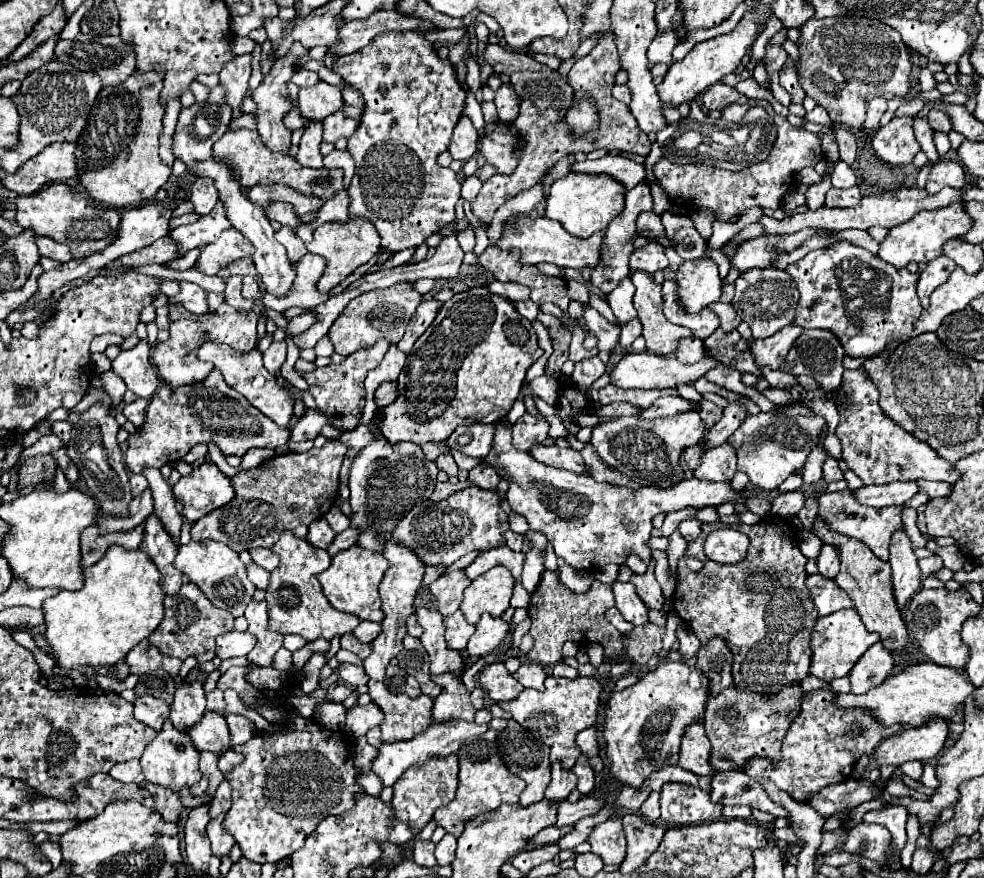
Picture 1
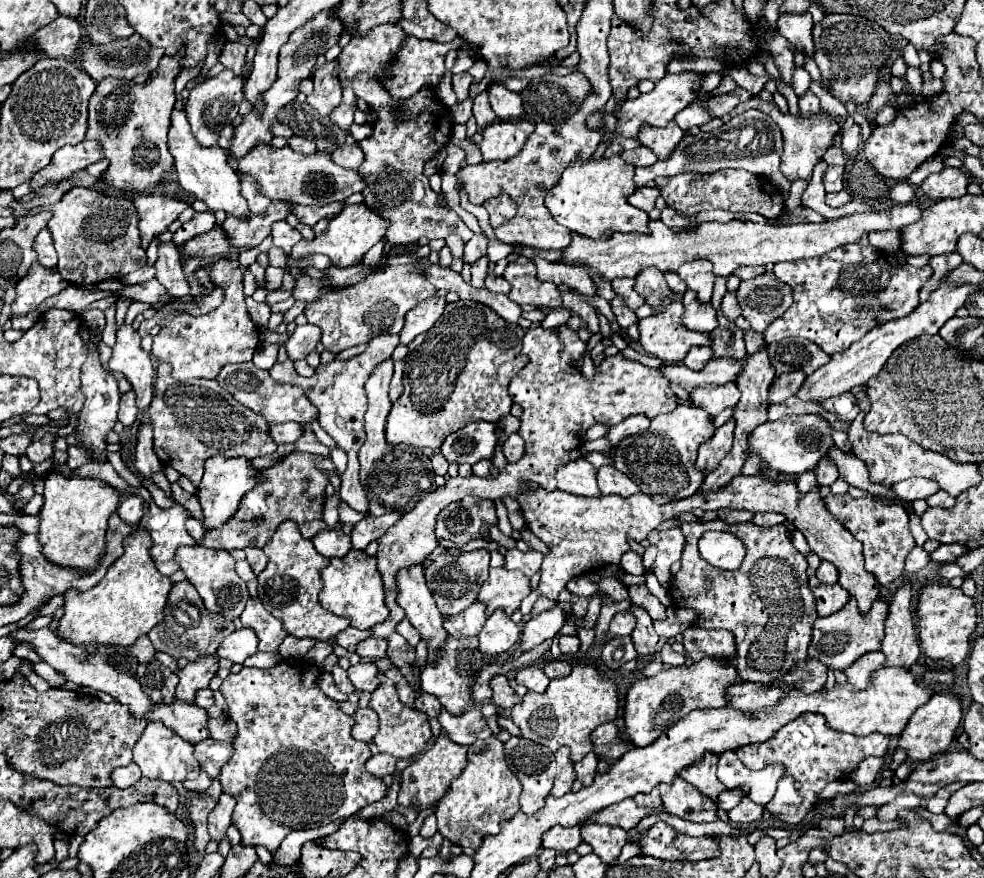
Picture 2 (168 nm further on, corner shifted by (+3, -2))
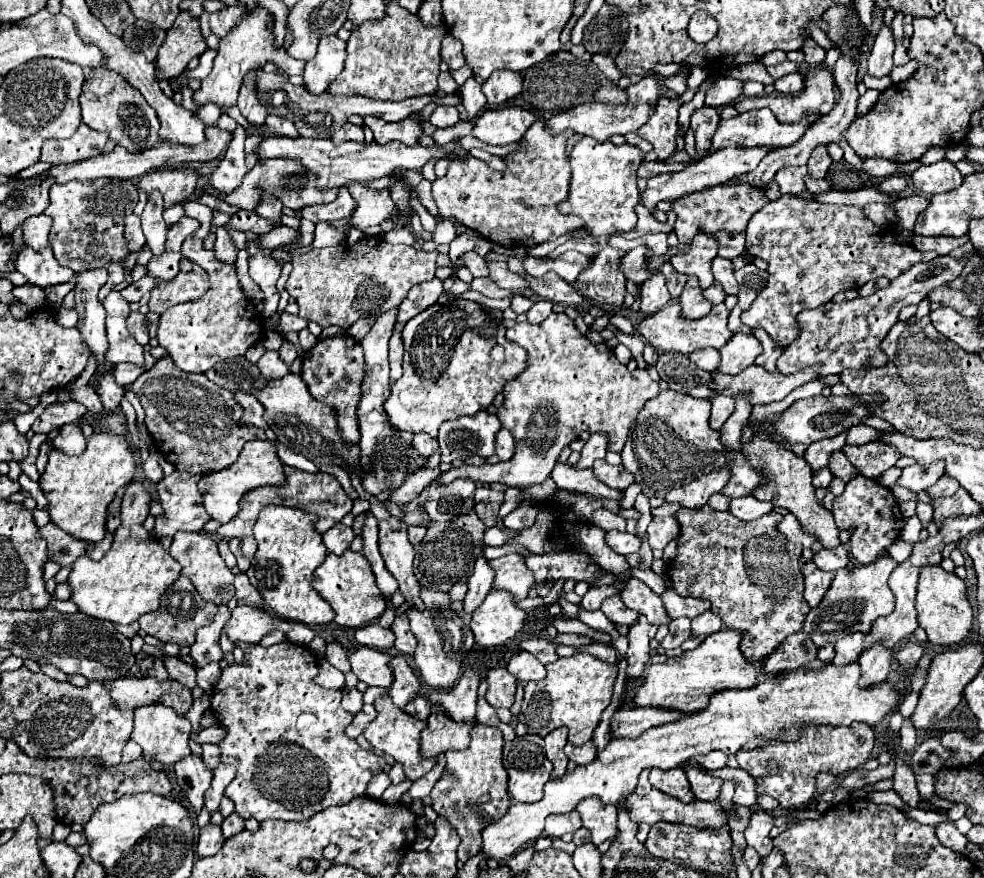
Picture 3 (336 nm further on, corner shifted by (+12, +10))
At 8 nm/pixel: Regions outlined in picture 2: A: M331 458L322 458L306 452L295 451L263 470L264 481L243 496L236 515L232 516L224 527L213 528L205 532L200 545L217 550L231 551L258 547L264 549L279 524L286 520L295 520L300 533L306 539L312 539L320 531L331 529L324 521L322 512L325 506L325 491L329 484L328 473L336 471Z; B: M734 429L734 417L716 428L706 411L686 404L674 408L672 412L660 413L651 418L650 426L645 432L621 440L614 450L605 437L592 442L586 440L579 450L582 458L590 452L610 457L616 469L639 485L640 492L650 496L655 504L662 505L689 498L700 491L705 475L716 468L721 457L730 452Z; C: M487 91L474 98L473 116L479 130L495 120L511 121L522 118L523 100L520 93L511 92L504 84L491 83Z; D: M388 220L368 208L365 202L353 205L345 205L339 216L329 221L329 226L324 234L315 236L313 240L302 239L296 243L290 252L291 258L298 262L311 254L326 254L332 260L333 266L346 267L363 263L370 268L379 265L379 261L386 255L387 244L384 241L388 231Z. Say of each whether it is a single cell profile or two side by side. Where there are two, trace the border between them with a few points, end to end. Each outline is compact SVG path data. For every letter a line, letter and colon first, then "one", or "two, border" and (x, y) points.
A: one
B: two, border (716, 428), (711, 438), (702, 443), (697, 451), (695, 465), (705, 474)
C: two, border (487, 91), (489, 105), (497, 119)
D: two, border (383, 240), (378, 241), (361, 258), (362, 262)

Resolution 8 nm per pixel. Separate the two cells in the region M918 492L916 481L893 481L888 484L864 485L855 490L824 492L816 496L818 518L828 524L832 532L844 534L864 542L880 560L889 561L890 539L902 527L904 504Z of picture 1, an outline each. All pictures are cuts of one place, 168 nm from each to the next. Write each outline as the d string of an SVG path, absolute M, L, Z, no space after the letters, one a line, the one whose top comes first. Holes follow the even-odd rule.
M893 481L888 484L864 485L851 491L859 505L871 509L883 509L890 506L904 506L918 492L916 481Z
M847 489L833 493L827 491L816 496L816 507L818 518L821 518L824 524L828 524L832 532L864 542L877 558L889 561L890 539L895 530L902 527L901 511L904 506L871 509L871 507L859 505L859 502L855 501L855 497L852 497L851 490Z

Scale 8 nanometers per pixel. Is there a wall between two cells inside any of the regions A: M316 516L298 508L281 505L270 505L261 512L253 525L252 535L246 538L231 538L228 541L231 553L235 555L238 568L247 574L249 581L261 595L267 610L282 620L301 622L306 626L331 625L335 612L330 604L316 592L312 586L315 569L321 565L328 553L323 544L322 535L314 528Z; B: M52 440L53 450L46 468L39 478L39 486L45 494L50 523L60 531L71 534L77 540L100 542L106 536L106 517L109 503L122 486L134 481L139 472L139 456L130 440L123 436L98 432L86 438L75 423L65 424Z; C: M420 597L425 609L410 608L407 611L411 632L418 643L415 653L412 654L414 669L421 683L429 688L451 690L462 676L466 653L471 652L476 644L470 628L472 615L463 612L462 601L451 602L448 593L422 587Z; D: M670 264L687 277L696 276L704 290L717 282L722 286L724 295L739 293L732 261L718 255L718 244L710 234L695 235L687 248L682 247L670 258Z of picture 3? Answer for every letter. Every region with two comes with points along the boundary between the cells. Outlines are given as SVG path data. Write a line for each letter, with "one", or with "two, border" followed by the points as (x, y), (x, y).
A: two, border (252, 534), (257, 548), (246, 572)
B: two, border (87, 438), (86, 448), (77, 455), (68, 455), (61, 449), (56, 449)
C: one
D: two, border (718, 255), (711, 263), (711, 273), (715, 281)

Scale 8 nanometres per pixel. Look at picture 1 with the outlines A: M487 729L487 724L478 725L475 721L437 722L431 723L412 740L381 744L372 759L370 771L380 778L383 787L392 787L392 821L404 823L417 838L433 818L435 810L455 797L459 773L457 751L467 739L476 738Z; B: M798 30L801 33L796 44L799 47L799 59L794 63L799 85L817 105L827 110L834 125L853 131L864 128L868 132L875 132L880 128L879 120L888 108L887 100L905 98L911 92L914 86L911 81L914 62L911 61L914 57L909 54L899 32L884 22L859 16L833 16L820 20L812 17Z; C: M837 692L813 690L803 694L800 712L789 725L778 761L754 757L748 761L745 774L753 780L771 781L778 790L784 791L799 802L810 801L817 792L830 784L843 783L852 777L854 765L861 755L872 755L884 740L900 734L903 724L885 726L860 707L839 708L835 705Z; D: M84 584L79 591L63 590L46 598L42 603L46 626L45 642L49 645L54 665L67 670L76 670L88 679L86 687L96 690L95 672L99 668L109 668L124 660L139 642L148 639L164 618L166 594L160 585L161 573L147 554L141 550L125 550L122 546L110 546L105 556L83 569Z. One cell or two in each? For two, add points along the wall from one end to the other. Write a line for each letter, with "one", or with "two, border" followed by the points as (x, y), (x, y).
A: two, border (455, 753), (450, 753), (444, 757), (429, 757), (421, 765), (410, 767), (392, 786)
B: two, border (886, 100), (881, 96), (876, 96), (868, 104), (862, 127)
C: one
D: one

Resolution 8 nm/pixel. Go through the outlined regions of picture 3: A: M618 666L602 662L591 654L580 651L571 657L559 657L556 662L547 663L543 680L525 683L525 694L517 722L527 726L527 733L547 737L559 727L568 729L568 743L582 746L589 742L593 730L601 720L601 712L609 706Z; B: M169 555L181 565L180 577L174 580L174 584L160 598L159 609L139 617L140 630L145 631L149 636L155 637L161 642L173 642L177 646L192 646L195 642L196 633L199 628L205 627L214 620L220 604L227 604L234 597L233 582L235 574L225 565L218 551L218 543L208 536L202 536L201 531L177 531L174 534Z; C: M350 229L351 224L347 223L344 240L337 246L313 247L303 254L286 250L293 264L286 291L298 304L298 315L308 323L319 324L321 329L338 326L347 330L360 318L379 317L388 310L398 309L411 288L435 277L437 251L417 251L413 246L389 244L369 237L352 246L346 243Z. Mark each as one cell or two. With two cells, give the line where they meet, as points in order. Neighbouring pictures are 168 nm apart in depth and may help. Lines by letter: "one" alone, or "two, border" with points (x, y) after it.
A: one
B: two, border (180, 575), (184, 575), (202, 597), (212, 601), (217, 606)
C: one

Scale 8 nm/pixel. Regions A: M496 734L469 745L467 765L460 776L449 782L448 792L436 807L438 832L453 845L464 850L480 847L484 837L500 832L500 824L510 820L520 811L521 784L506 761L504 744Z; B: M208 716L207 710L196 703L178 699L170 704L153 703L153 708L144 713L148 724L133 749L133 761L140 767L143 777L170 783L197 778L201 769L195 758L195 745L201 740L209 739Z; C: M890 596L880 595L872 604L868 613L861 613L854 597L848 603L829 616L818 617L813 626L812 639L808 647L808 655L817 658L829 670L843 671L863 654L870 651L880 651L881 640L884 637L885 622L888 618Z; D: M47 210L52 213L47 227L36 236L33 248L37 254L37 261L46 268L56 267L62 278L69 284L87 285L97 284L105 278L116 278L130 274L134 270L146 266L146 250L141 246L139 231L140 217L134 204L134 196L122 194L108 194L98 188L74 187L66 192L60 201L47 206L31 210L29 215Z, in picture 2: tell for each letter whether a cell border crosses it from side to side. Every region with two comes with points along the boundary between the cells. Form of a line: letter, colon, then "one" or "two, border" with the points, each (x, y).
A: one
B: two, border (148, 721), (158, 720), (163, 722), (194, 745)
C: one
D: two, border (47, 226), (56, 252), (55, 266)

